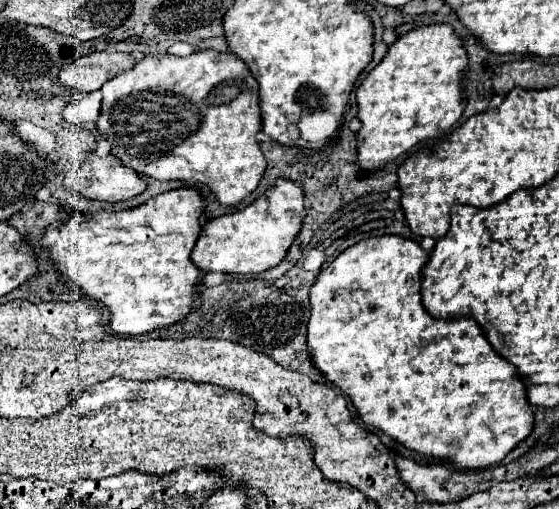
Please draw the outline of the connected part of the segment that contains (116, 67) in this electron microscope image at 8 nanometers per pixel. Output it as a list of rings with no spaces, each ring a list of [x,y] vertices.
[[[95,52],[83,56],[59,72],[59,82],[83,92],[99,90],[107,80],[133,68],[133,56],[125,52]]]

